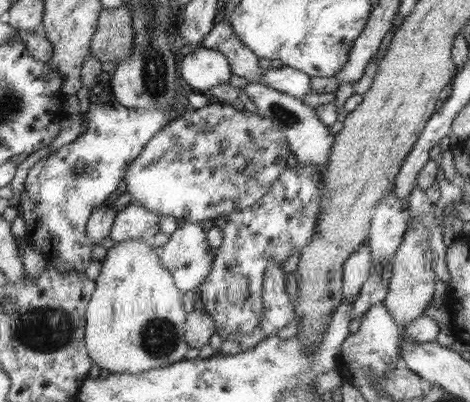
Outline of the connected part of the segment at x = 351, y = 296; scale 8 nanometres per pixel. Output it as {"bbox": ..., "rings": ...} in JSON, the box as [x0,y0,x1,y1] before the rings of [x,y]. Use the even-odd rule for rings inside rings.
{"bbox":[342,243,371,304],"rings":[[[367,243],[360,246],[345,260],[342,292],[343,300],[348,304],[352,304],[358,298],[362,286],[370,275],[371,262],[371,250]]]}

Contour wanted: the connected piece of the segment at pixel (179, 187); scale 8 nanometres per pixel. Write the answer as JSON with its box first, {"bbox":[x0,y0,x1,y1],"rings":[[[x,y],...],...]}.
{"bbox":[123,102,290,224],"rings":[[[209,102],[199,109],[188,108],[182,116],[160,129],[131,161],[123,178],[132,202],[159,216],[173,216],[182,222],[203,224],[257,204],[287,167],[290,153],[286,135],[272,119],[245,109],[238,110],[227,102]]]}

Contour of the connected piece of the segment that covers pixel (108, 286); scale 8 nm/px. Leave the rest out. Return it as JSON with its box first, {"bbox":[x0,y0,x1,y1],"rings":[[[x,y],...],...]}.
{"bbox":[84,240,187,374],"rings":[[[125,240],[108,248],[106,259],[101,262],[100,276],[96,279],[95,290],[85,311],[84,340],[90,359],[96,366],[111,374],[140,374],[167,364],[184,360],[187,346],[184,328],[187,313],[183,307],[184,293],[175,286],[173,277],[166,268],[150,241]]]}

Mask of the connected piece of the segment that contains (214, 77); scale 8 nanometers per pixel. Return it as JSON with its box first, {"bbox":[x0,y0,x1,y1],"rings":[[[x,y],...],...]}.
{"bbox":[178,47,232,92],"rings":[[[200,47],[178,61],[178,71],[187,89],[195,92],[210,90],[218,84],[228,84],[232,70],[221,52]]]}

